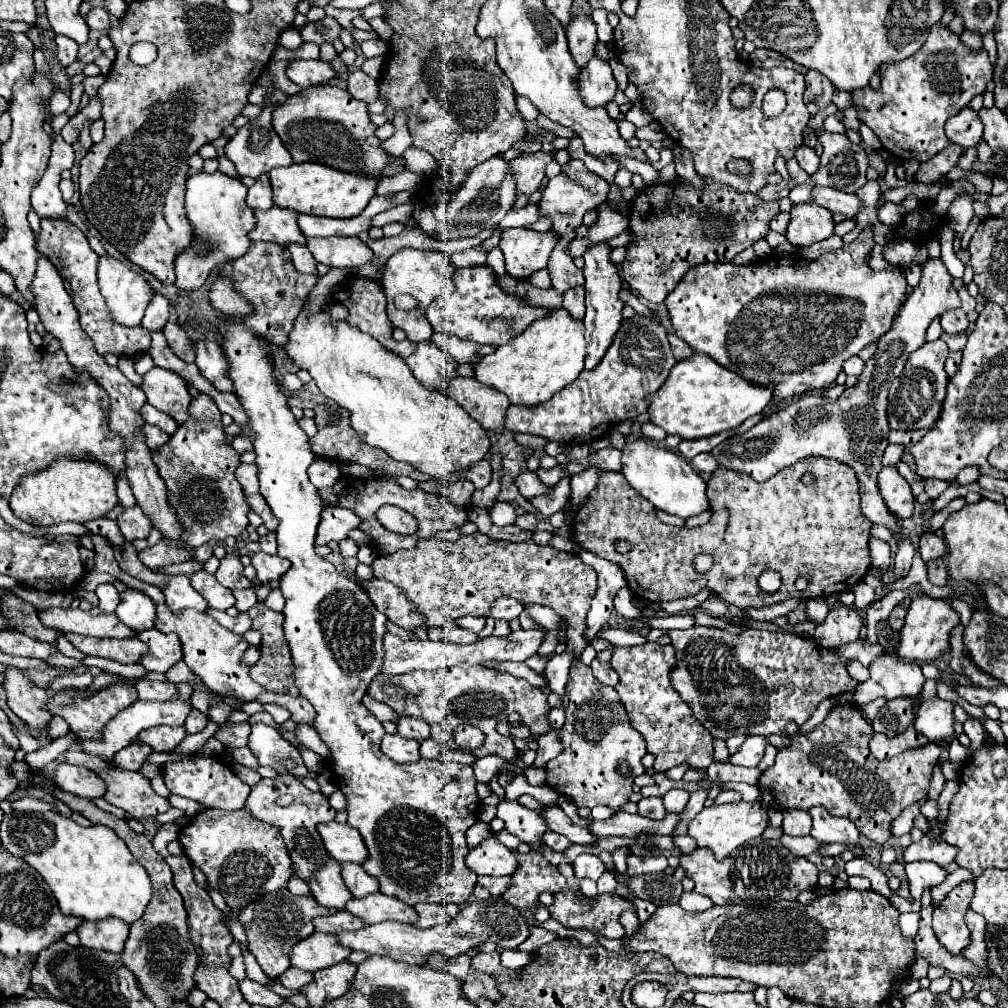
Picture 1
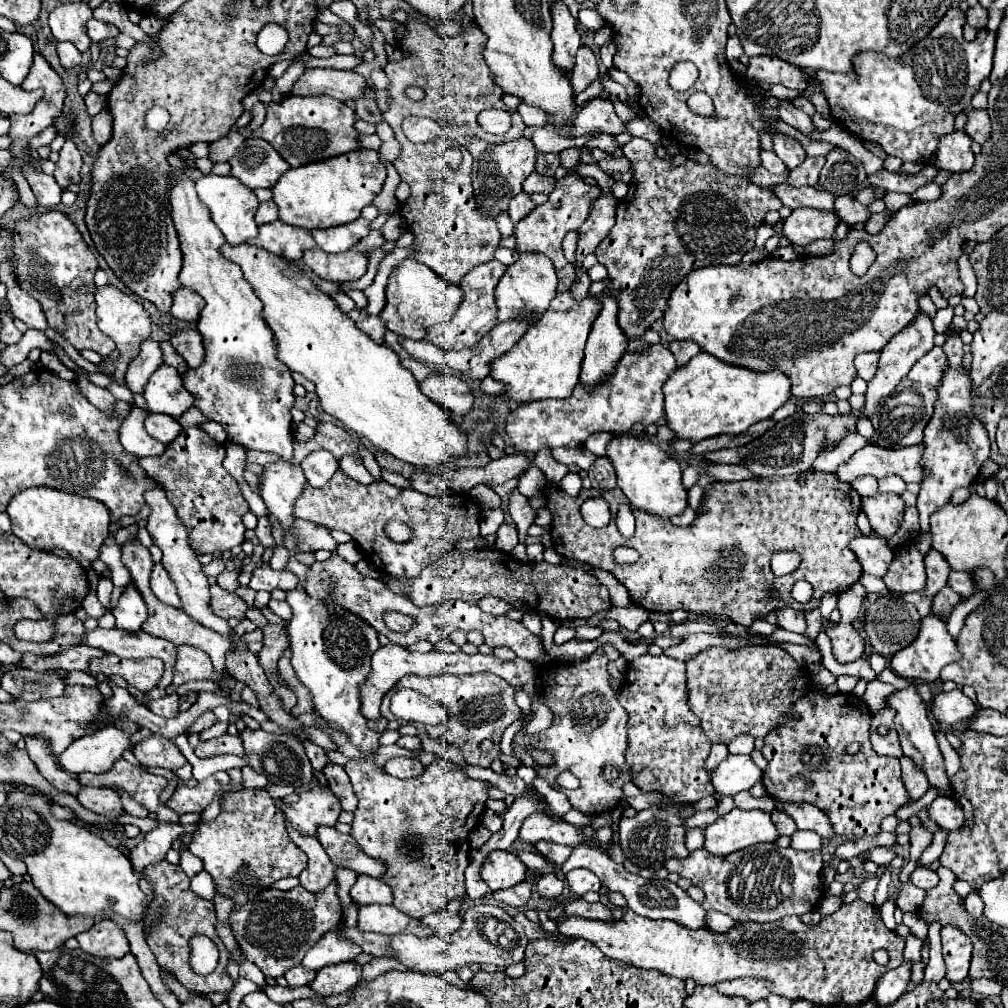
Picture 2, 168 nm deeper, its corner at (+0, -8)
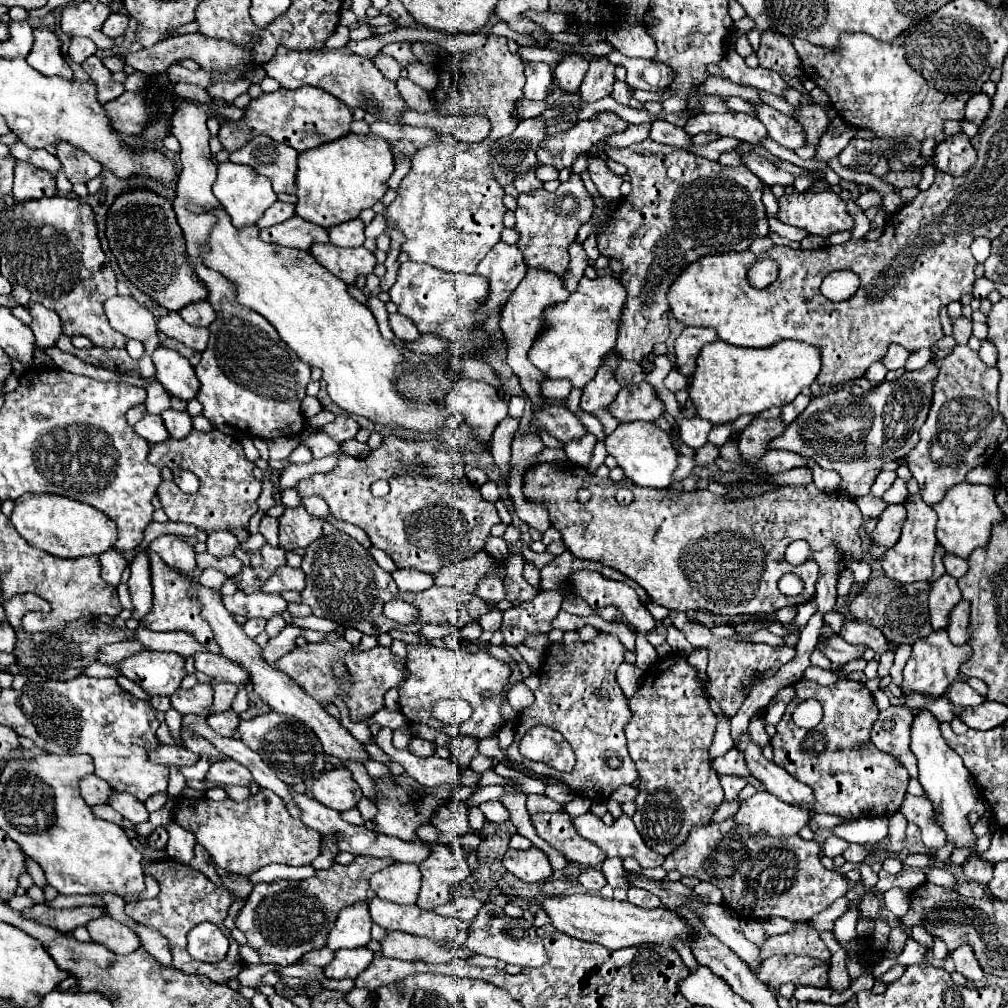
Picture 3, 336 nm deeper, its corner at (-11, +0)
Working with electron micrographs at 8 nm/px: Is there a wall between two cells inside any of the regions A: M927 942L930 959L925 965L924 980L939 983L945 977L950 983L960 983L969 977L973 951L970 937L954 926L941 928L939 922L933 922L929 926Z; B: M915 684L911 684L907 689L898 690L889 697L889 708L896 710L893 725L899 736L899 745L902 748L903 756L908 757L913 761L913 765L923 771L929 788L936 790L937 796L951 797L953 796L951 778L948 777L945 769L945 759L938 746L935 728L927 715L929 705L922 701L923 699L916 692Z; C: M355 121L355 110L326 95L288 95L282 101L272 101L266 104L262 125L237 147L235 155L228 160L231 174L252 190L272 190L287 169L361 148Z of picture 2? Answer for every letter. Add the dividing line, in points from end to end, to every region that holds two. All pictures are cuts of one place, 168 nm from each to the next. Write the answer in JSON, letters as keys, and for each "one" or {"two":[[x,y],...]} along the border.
{"A":{"two":[[941,928],[939,935],[945,976]]},"B":"one","C":{"two":[[248,137],[266,140],[291,167]]}}

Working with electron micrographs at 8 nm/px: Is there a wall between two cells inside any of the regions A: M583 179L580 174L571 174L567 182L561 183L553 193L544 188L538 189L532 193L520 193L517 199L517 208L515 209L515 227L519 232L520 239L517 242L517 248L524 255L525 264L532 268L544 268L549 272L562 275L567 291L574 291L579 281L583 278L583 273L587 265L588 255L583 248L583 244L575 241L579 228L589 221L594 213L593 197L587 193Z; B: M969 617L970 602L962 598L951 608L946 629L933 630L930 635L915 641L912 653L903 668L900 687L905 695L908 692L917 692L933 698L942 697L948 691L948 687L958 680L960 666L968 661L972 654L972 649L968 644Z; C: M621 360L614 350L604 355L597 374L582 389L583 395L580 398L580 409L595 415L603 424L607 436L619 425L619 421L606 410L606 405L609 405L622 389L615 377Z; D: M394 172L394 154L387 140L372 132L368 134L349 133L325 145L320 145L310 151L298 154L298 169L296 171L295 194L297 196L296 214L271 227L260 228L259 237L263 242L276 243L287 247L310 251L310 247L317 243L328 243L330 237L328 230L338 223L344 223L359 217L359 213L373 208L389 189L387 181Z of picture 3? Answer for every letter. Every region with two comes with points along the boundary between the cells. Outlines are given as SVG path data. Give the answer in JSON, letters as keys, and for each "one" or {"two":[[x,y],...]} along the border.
{"A":{"two":[[574,240],[567,248],[569,266],[563,276]]},"B":{"two":[[946,629],[948,637],[955,644],[967,644]]},"C":"one","D":{"two":[[296,215],[305,220],[315,222],[327,230]]}}

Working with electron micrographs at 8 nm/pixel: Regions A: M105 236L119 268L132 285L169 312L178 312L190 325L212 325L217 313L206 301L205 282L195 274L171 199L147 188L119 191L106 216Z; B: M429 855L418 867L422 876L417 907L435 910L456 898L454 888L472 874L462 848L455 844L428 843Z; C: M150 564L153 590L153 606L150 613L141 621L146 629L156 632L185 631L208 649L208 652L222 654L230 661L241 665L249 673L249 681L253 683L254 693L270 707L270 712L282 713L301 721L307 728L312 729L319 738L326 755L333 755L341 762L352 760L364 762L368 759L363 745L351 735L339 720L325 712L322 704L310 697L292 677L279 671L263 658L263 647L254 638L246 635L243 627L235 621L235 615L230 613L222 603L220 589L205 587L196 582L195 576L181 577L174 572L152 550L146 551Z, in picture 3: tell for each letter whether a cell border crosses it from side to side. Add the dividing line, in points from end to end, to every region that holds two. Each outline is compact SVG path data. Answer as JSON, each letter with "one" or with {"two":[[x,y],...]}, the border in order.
{"A":{"two":[[205,299],[202,298],[189,302],[178,312]]},"B":"one","C":{"two":[[197,583],[189,591],[189,595],[197,603],[199,613],[210,626],[221,653]]}}

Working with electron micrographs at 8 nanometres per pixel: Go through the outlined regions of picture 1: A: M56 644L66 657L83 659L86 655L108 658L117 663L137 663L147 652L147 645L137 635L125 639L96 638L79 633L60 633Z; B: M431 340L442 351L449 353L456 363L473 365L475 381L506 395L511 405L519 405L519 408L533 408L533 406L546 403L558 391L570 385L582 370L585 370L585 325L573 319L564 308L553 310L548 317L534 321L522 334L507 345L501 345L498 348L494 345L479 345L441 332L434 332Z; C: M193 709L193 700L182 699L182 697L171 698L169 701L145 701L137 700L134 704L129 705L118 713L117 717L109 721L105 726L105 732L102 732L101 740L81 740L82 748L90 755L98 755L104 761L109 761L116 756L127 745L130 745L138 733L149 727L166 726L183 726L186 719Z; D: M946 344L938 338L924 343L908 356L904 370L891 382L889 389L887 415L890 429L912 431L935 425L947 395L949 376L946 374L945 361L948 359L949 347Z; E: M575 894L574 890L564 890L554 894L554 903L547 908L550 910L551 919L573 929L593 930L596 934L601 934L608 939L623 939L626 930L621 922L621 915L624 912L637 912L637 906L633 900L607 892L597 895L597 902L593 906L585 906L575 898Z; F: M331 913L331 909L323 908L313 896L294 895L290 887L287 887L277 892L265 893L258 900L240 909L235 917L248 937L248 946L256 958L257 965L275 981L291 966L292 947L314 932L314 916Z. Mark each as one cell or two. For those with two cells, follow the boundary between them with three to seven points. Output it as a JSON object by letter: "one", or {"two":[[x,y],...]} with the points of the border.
{"A":{"two":[[65,634],[65,637],[76,648],[86,654]]},"B":{"two":[[497,348],[485,354],[473,365]]},"C":"one","D":"one","E":"one","F":"one"}

